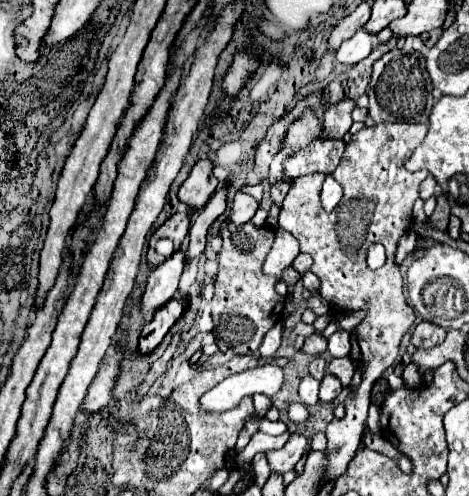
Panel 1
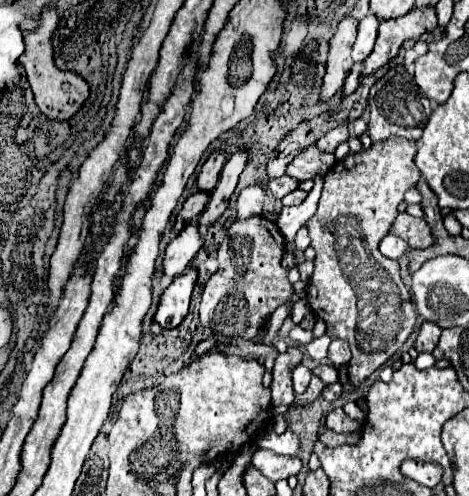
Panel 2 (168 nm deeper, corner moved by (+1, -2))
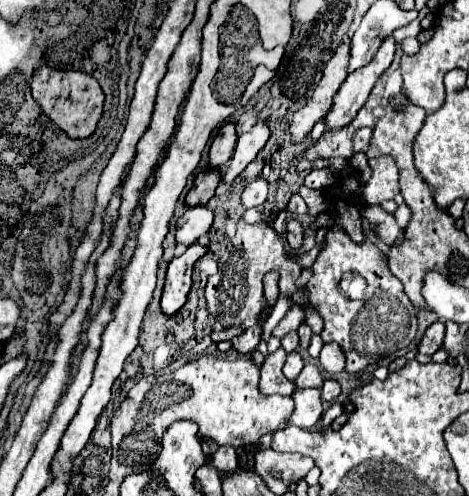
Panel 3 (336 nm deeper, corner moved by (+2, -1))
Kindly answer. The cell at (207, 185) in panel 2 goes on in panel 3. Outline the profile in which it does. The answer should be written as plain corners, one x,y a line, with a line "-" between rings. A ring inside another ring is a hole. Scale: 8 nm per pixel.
228,123
224,127
220,127
212,147
210,147
210,169
220,169
224,167
230,159
232,159
232,151
236,145
236,131
234,125

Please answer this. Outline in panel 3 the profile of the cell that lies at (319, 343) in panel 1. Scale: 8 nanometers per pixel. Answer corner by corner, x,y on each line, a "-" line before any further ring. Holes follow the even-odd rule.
282,347
266,357
266,361
260,367
260,391
262,393
276,393
276,395
286,395
286,397
294,393
296,385
288,381
282,373
284,361
286,361
286,351

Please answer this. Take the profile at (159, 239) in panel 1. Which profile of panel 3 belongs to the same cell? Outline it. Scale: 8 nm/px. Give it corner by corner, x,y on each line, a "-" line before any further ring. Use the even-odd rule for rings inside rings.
206,169
204,173
198,173
194,187
186,195
186,207
206,205
208,199
214,195
214,189
218,187
218,183
220,183
220,171

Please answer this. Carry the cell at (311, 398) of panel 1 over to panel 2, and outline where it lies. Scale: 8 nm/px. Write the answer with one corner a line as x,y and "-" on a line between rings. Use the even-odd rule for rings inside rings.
297,364
293,370
293,386
295,386
295,394
303,394
307,390
307,384
311,380
311,372
309,368
305,368
303,364

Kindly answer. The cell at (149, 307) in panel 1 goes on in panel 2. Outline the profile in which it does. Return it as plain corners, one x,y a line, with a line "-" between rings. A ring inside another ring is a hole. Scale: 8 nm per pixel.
197,222
187,224
171,240
171,244
165,250
165,260
163,260
165,276
175,278
175,276
183,274
201,246
203,246
203,238
201,238
201,232
199,232
199,224

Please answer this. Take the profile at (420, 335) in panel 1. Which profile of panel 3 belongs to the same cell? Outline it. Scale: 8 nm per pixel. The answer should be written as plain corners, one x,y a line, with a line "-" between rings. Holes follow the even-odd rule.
436,321
426,329
426,333
418,345
418,351
424,355
434,355
442,347
442,339
444,339
444,323

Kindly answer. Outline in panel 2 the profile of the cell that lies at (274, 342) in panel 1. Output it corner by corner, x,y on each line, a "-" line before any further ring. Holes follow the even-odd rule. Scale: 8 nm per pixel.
289,304
279,306
279,308
271,314
271,318
269,318
269,330
267,330
265,338
263,338
263,344
271,344
271,342
273,342
273,338
277,336
277,332
279,332
283,320
289,318
289,314
291,314
291,306
289,306

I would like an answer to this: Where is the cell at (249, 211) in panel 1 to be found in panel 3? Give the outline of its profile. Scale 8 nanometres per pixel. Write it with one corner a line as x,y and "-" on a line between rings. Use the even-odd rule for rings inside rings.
254,179
252,183
248,183
246,189
242,191
244,209
262,205
266,201
266,193
268,193
268,183
264,179

